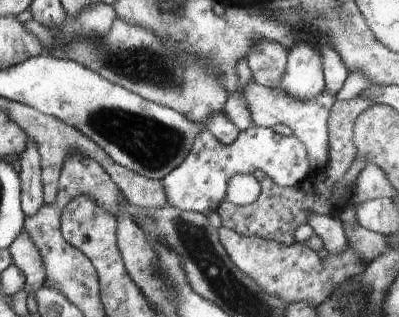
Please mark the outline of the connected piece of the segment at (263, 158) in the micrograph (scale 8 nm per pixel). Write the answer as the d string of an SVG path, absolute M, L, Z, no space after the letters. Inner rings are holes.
M253 125L240 131L231 145L223 145L210 133L203 132L190 150L185 161L161 181L169 205L179 211L205 213L216 203L222 203L229 180L236 175L253 175L256 170L262 170L279 187L293 187L309 176L309 164L303 144L294 135L283 137L271 127Z

